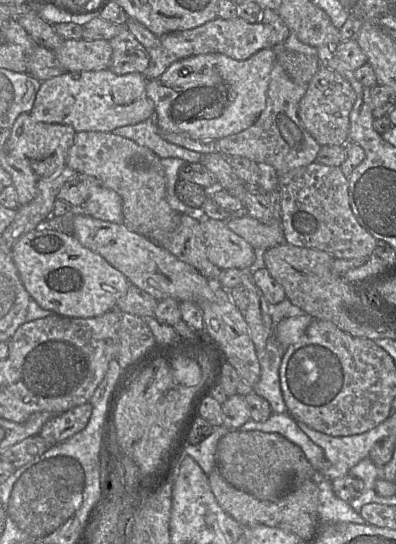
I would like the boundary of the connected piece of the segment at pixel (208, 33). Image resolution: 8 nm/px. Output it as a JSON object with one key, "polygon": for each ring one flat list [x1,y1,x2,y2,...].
{"polygon":[[128,18,126,27,144,46,150,56,150,63,143,72,147,80,161,76,174,62,201,54,220,53,235,60,246,60,264,48,277,45,277,37,270,25,261,22,249,23,242,18,215,19,192,29,175,31,163,35,152,33,146,26,135,19]]}

